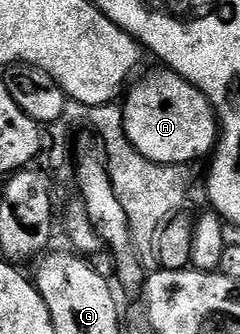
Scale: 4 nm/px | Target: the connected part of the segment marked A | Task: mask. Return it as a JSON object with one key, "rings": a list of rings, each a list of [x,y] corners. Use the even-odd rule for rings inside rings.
{"rings":[[[160,71],[144,77],[122,101],[124,130],[130,143],[146,159],[159,165],[188,165],[199,157],[207,158],[218,140],[216,112],[208,97],[177,73]]]}

